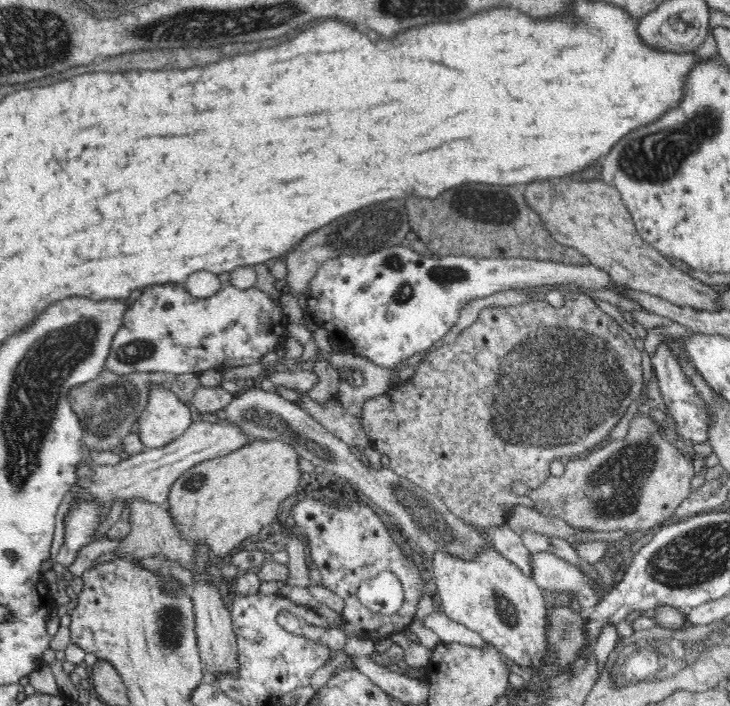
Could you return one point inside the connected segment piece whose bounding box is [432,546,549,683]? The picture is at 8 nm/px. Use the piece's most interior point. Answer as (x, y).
(490, 595)

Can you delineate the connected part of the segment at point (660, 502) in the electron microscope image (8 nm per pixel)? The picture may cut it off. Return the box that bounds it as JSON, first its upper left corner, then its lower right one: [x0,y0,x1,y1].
[530,413,694,533]

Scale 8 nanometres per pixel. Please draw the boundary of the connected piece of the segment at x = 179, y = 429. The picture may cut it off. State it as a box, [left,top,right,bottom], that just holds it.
[138,386,192,449]

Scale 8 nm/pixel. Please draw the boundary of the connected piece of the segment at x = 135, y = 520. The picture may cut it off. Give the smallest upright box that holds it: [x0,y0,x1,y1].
[96,498,196,572]

